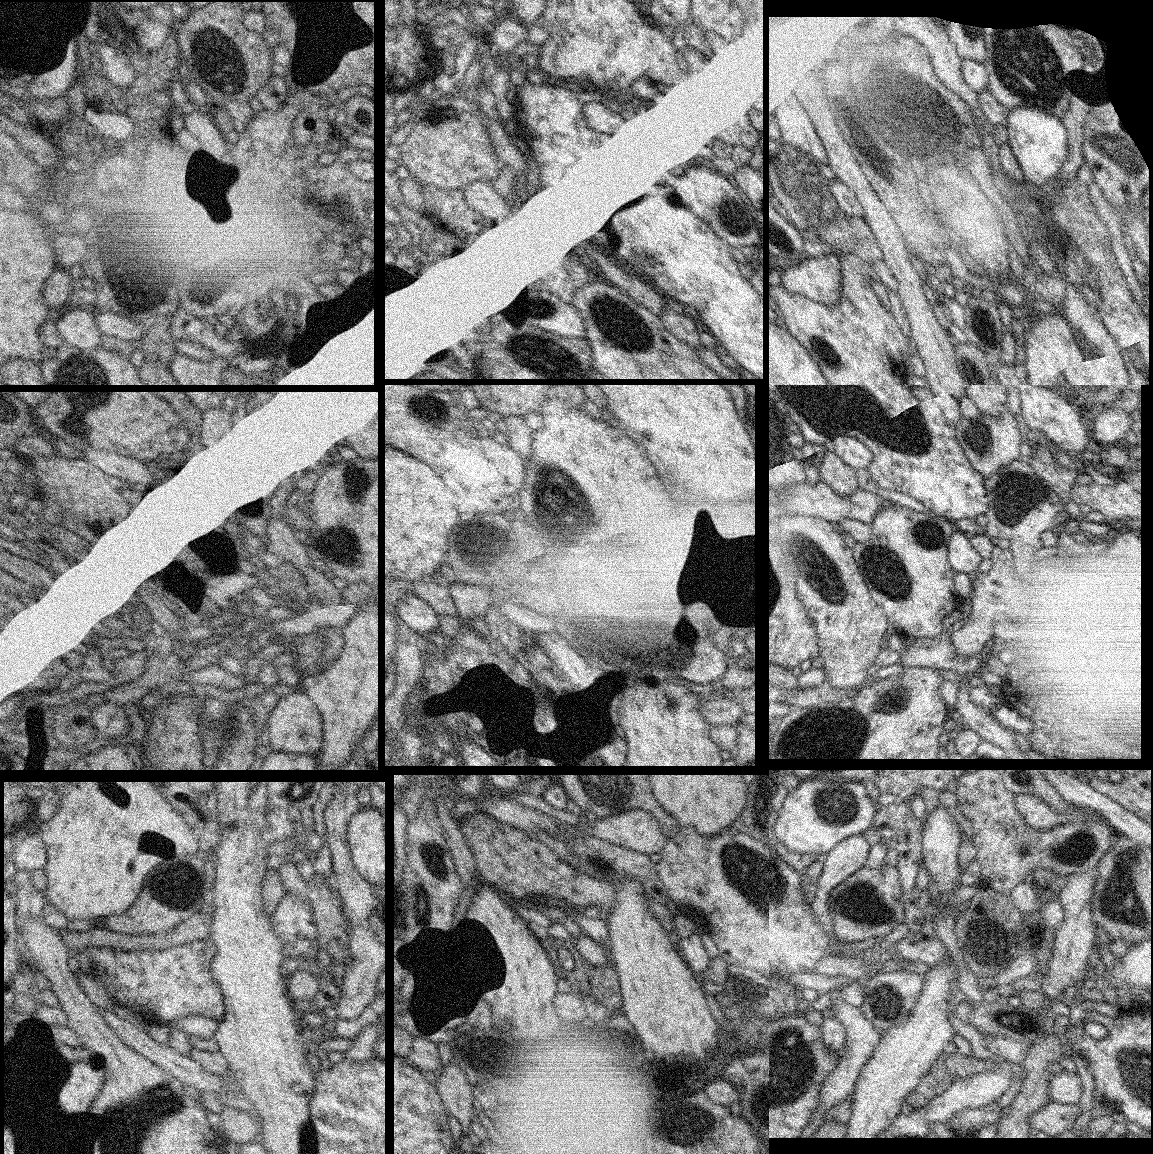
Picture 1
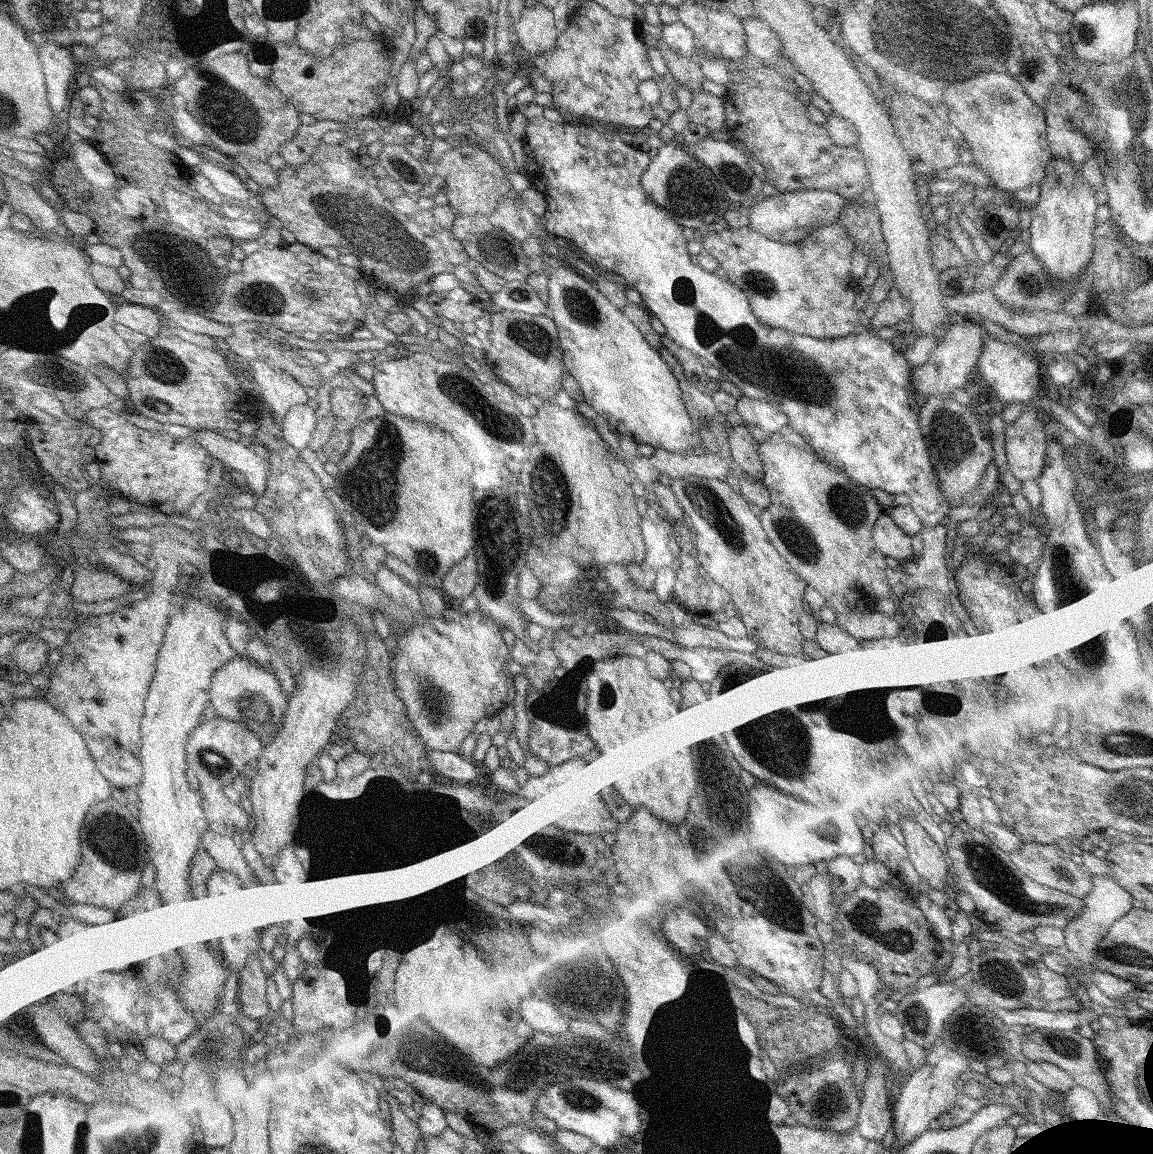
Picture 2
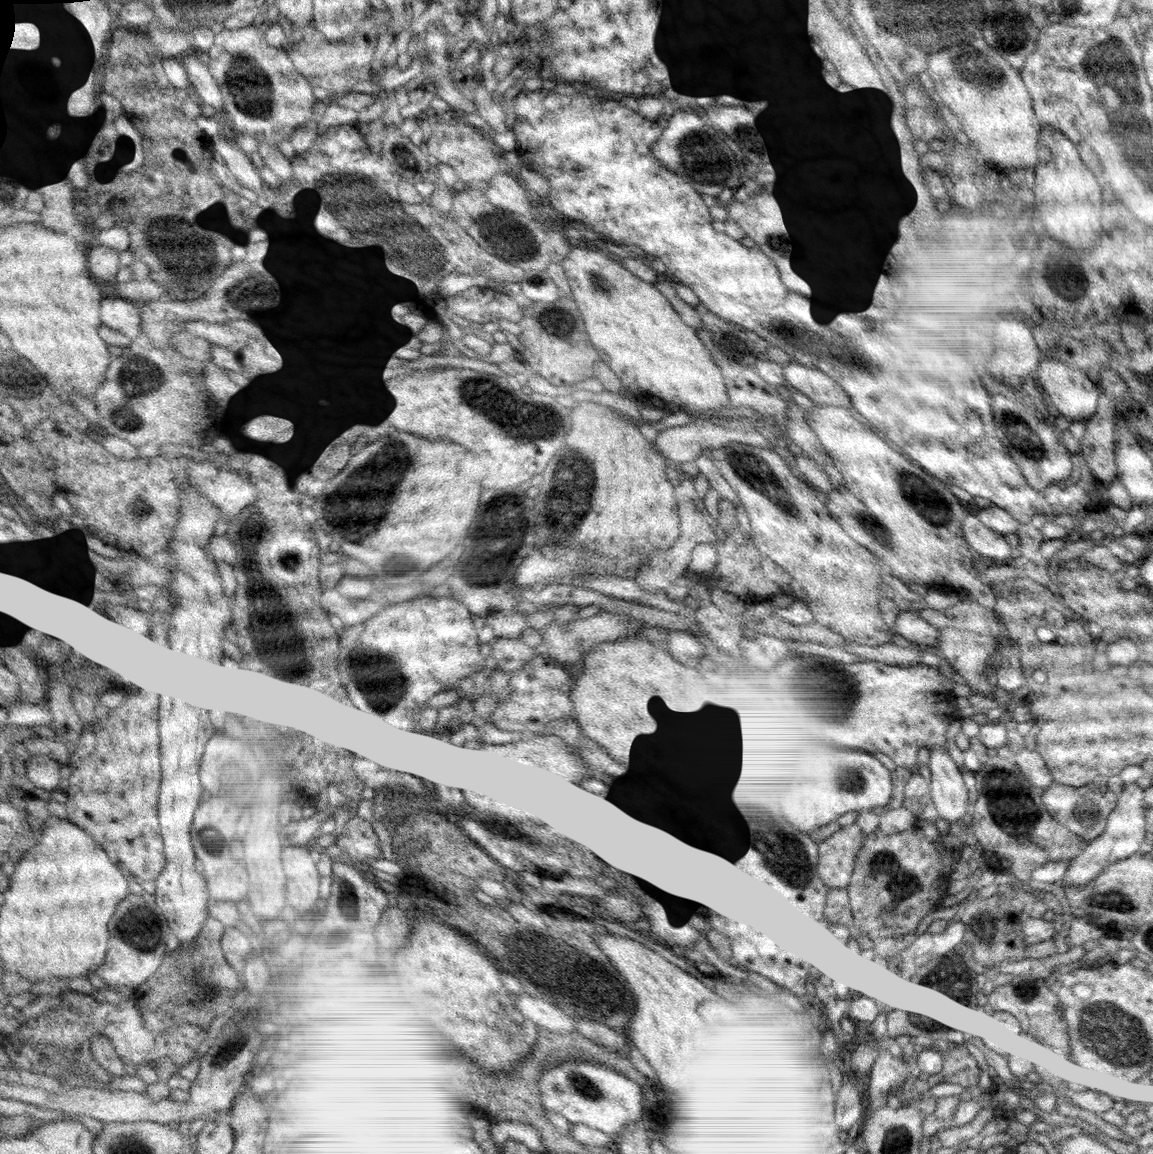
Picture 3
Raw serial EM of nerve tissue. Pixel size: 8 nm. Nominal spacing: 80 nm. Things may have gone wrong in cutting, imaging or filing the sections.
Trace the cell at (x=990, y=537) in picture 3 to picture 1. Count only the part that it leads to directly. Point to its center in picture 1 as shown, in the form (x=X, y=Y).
(x=961, y=557)

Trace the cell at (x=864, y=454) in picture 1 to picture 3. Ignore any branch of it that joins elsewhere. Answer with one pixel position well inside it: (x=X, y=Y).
(x=816, y=385)

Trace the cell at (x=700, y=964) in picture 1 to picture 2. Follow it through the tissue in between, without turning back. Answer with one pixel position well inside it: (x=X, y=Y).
(x=689, y=932)

